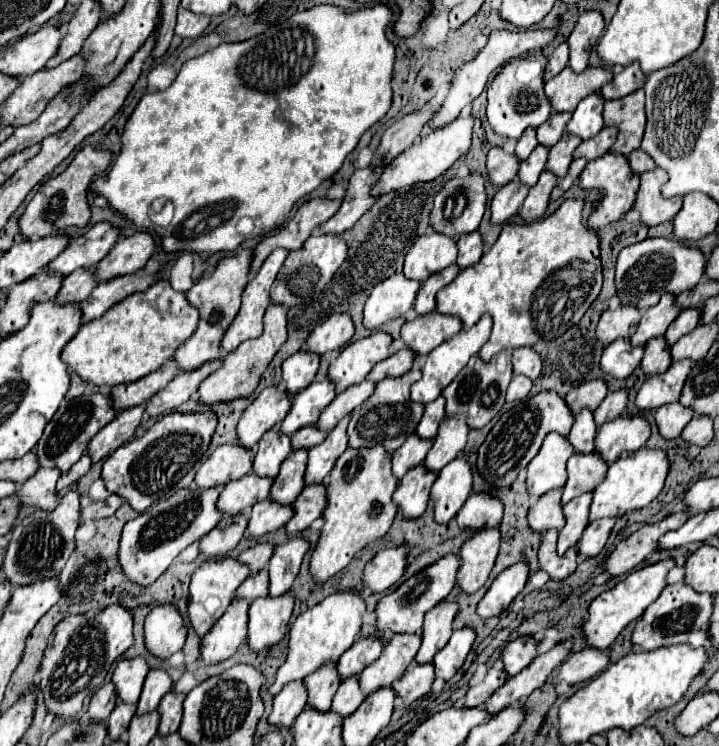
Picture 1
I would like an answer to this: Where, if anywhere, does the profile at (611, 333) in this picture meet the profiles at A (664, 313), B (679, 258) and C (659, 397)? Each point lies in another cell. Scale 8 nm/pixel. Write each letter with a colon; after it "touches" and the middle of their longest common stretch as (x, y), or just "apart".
A: touches (637, 325)
B: touches (632, 306)
C: apart

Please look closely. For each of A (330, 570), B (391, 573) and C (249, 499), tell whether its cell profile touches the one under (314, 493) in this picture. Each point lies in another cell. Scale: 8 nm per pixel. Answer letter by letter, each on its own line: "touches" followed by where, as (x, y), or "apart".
A: touches (326, 499)
B: apart
C: apart

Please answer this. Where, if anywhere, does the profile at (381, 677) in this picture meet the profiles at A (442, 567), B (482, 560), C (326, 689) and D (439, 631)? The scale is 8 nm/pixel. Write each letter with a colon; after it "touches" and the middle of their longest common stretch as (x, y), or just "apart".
A: touches (404, 633)
B: apart
C: apart
D: touches (417, 649)

